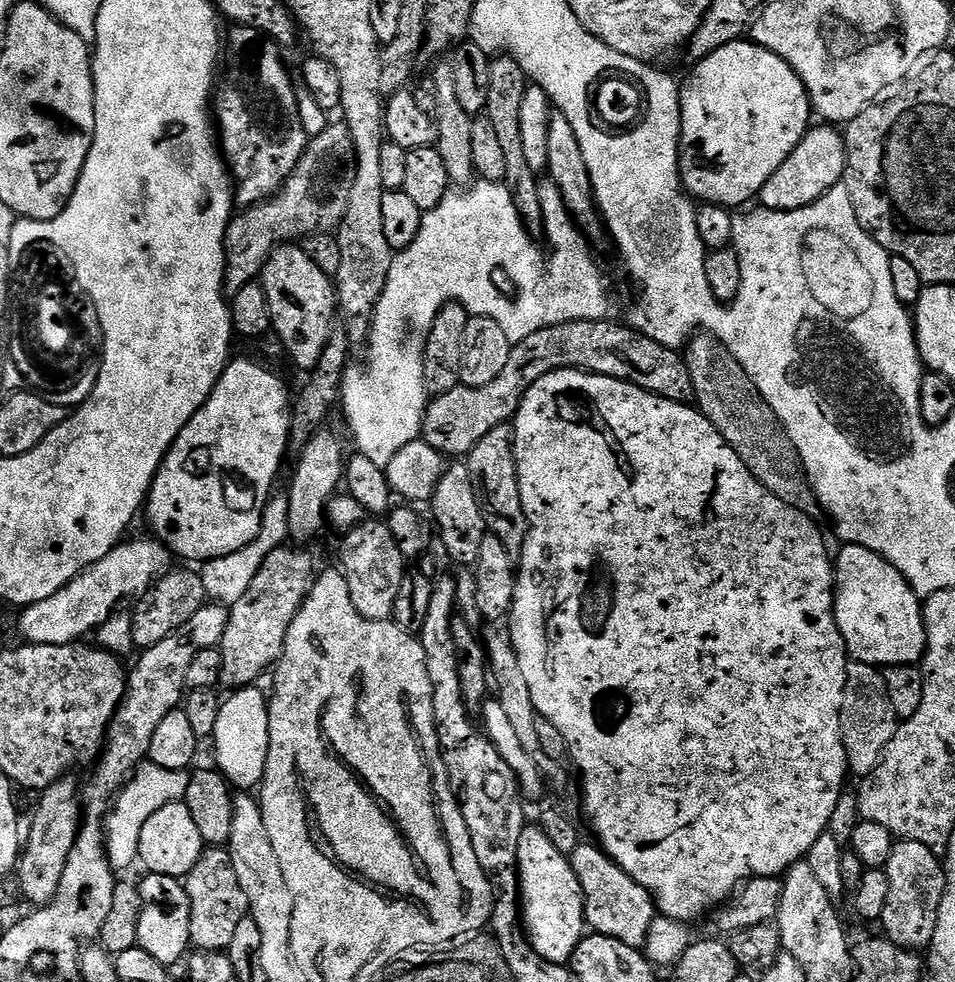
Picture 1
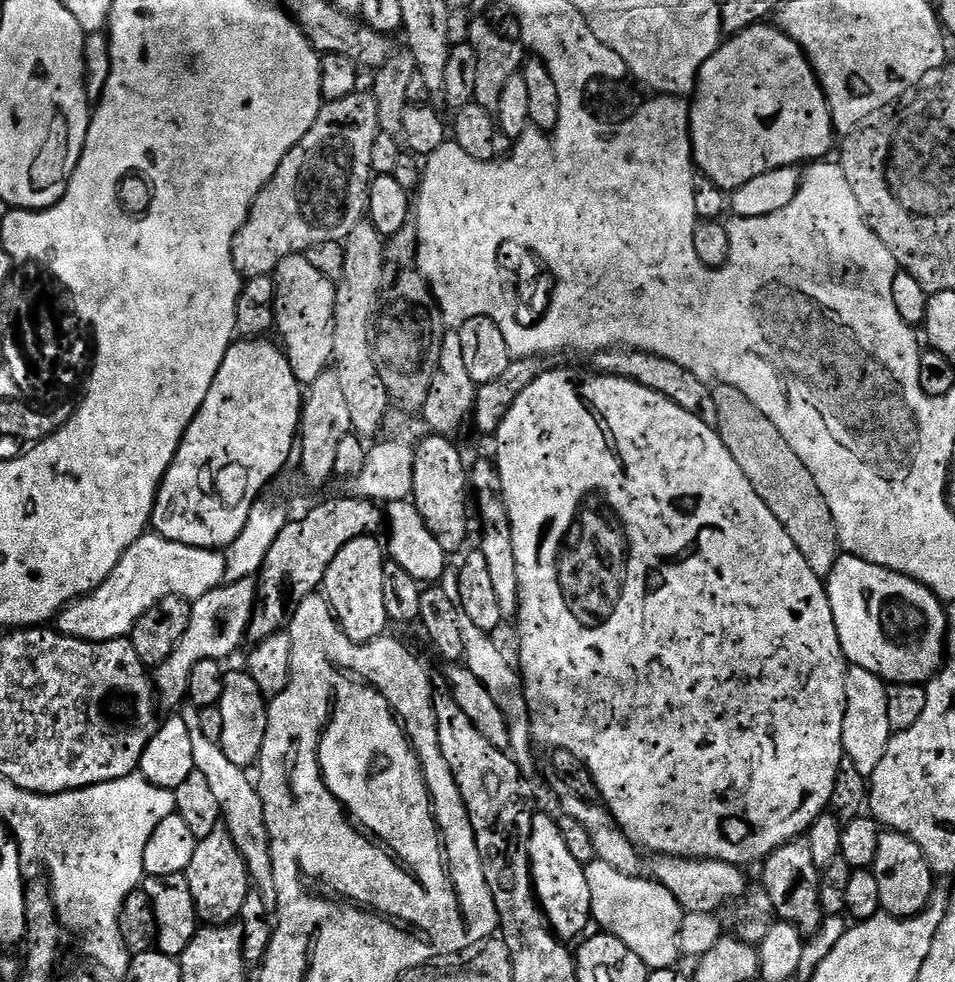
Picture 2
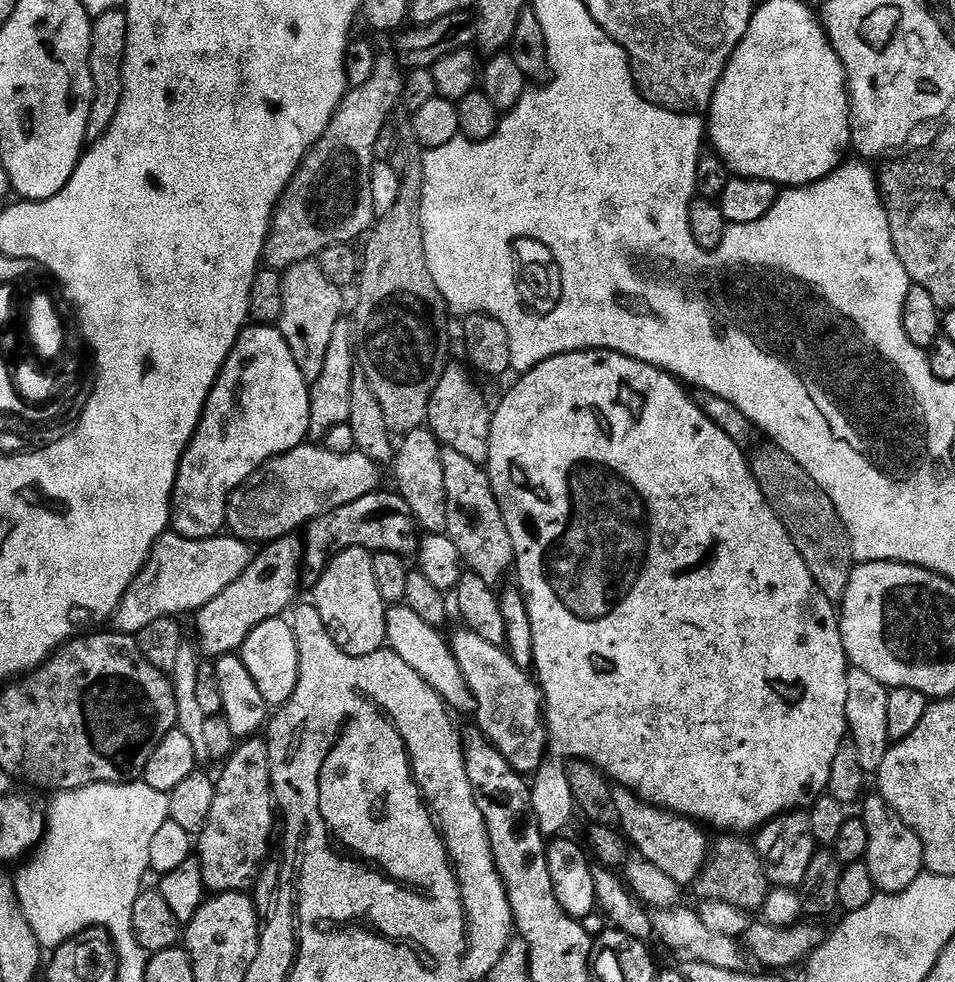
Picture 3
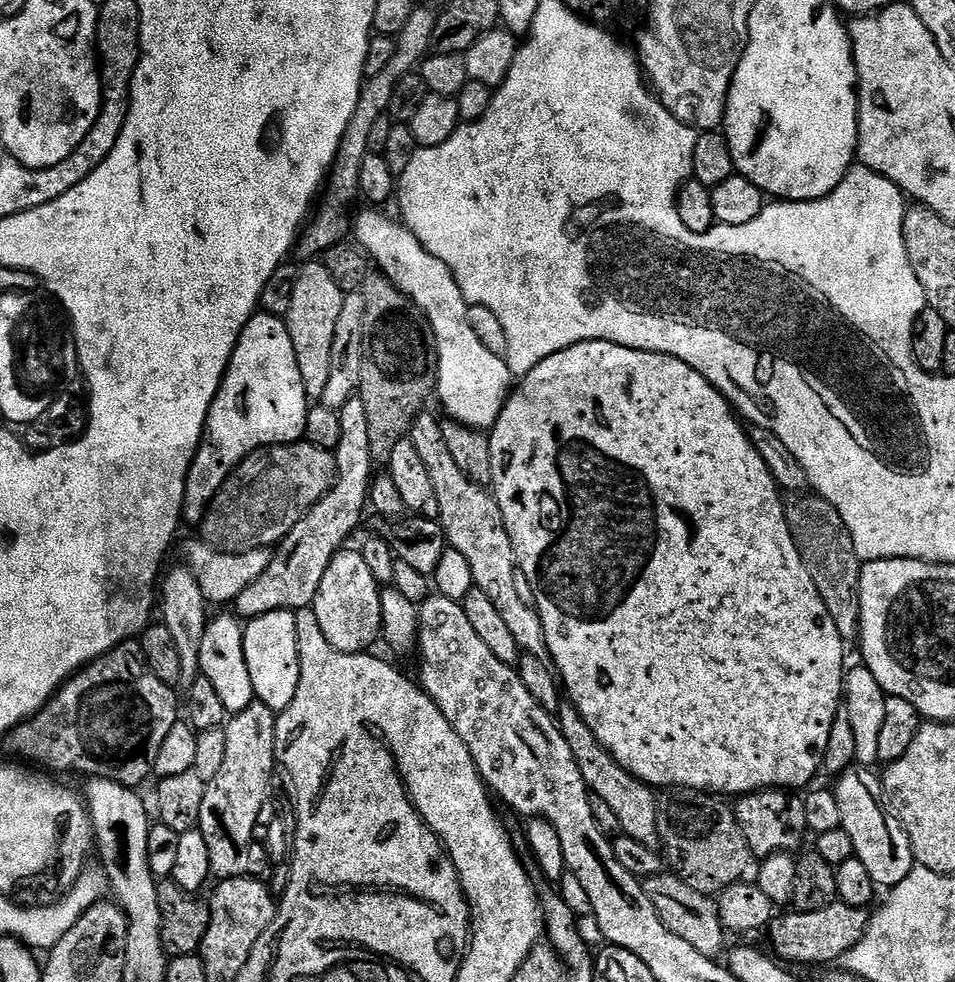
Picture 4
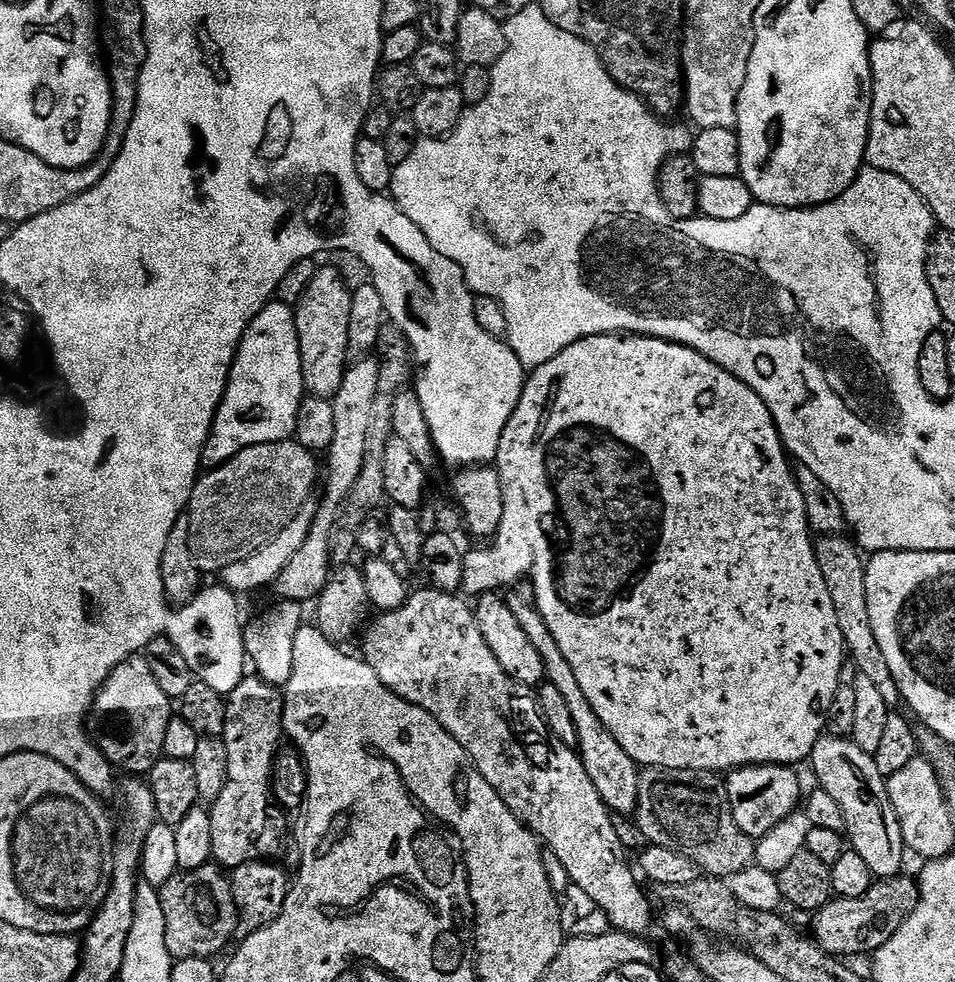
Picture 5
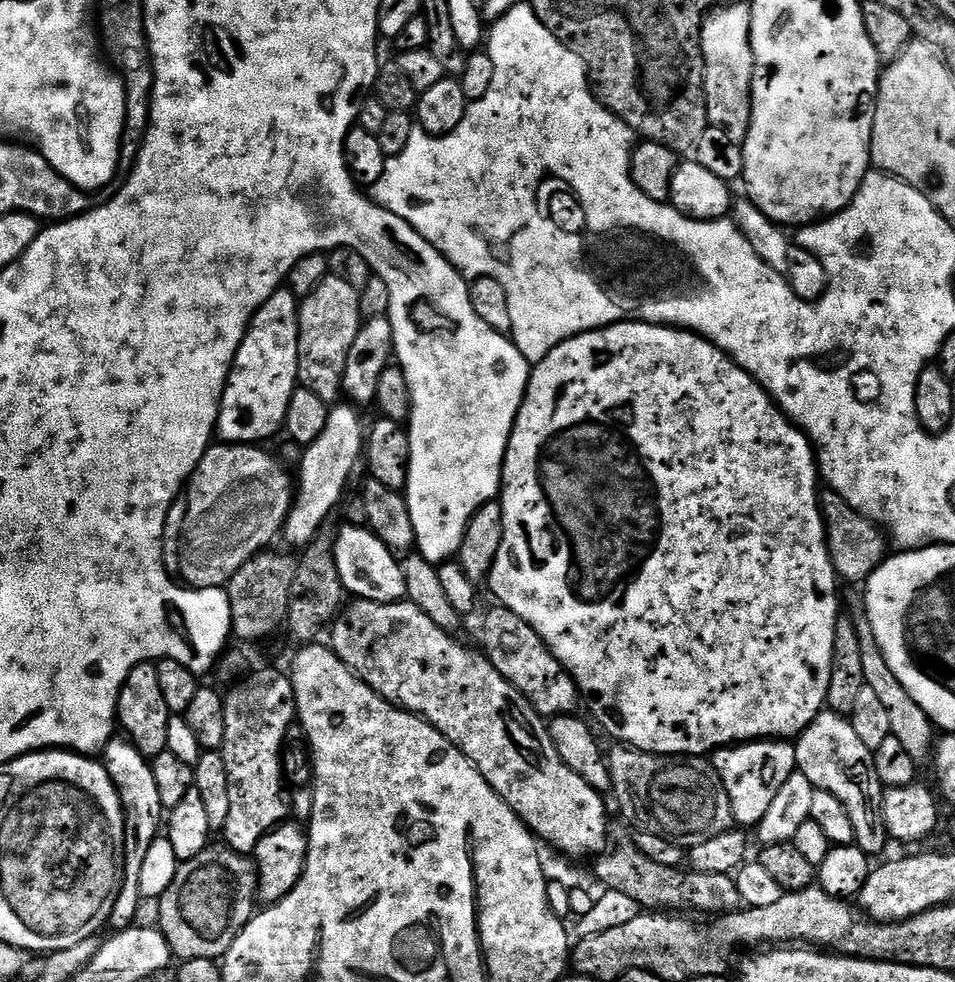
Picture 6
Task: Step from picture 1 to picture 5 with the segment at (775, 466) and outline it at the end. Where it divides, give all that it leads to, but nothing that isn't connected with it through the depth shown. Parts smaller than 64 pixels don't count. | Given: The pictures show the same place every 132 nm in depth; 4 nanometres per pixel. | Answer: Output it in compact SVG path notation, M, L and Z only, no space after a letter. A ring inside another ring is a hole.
M844 534L820 536L815 546L818 570L822 570L826 590L830 590L830 602L834 602L834 614L838 614L838 630L842 630L844 646L851 663L856 665L859 675L870 678L872 685L882 693L882 698L886 698L890 706L899 705L900 691L894 682L894 674L890 674L890 666L886 666L886 658L882 658L878 638L874 638L874 626L870 626L870 610L866 602L868 570L861 549Z

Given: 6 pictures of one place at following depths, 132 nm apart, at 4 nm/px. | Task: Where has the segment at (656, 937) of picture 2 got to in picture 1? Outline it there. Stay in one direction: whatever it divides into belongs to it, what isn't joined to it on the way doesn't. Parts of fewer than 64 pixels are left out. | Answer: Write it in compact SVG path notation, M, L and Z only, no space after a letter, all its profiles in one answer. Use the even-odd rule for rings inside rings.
M581 842L570 857L574 874L582 886L587 927L597 936L609 936L631 948L643 949L646 930L650 930L650 922L658 914L656 903L649 892L604 853L603 848L592 844Z

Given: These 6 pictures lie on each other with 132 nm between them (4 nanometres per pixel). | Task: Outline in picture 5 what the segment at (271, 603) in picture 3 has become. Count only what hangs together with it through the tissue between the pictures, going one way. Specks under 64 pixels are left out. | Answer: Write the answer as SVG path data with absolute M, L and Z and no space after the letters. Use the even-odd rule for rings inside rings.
M356 358L344 369L342 386L338 386L338 394L332 397L334 406L334 442L330 442L326 453L328 459L328 477L323 477L324 501L319 501L316 517L310 526L306 542L294 554L288 565L278 574L274 591L280 600L296 600L299 602L315 601L320 591L328 585L332 563L332 542L336 529L336 517L340 515L340 505L344 497L354 490L354 481L362 470L362 458L366 452L366 430L370 430L370 418L374 410L374 398L378 396L378 378L380 364L374 358Z

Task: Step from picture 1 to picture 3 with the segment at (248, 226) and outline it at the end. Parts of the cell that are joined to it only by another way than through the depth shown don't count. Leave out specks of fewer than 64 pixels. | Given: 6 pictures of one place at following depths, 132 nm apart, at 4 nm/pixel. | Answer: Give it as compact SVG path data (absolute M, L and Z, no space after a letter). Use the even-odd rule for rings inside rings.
M380 54L376 58L374 74L370 74L366 83L345 92L344 101L338 106L334 118L330 118L330 126L326 126L322 138L318 138L316 145L308 151L294 178L280 195L264 247L263 263L269 269L287 270L307 260L315 261L322 254L322 250L326 250L326 246L352 244L373 227L377 219L374 198L370 194L372 168L377 163L374 146L382 128L390 124L388 115L401 103L400 95L403 89L404 76L397 57Z

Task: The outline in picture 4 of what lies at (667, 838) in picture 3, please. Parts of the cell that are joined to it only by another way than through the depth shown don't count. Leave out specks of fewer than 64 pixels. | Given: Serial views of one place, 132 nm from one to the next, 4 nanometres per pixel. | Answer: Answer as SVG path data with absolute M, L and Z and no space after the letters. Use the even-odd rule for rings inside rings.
M564 702L560 705L558 713L558 723L562 738L566 738L566 746L570 746L570 754L578 762L578 770L590 789L591 795L602 798L610 805L610 810L614 810L614 815L618 817L620 831L625 836L636 839L646 846L656 848L660 844L660 835L656 832L656 805L657 797L653 789L642 783L638 778L631 776L624 767L594 738L590 726L578 714L578 710L571 702Z

